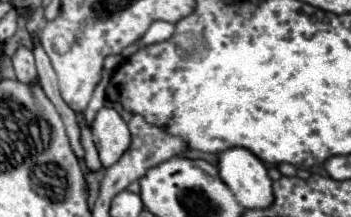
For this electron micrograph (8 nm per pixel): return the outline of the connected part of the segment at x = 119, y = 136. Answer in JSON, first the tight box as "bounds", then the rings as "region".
{"bounds":[92,108,130,168],"region":[[[100,108],[92,122],[92,134],[102,168],[110,168],[130,148],[130,130],[114,108]]]}

